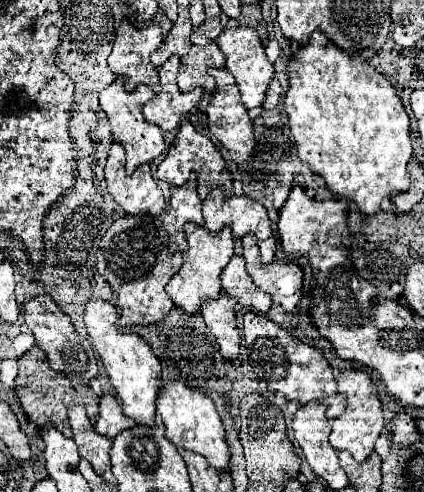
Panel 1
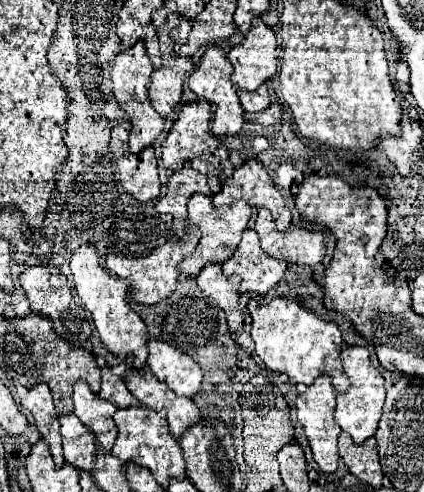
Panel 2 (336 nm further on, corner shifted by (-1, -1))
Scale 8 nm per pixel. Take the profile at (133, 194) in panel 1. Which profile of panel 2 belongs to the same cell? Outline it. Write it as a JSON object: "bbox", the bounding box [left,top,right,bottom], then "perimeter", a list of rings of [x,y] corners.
{"bbox":[111,122,161,202],"perimeter":[[[121,122],[111,132],[111,152],[119,166],[121,186],[139,202],[147,202],[159,196],[161,182],[157,176],[157,160],[153,148],[145,148],[139,154],[131,154],[127,146],[129,122]]]}

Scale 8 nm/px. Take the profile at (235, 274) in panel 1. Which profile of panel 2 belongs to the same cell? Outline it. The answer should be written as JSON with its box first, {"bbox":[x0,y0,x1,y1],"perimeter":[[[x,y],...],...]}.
{"bbox":[223,230,287,296],"perimeter":[[[245,230],[233,258],[223,264],[223,274],[241,276],[241,292],[265,296],[283,278],[285,268],[287,264],[283,260],[269,258],[261,250],[259,236],[255,230]]]}

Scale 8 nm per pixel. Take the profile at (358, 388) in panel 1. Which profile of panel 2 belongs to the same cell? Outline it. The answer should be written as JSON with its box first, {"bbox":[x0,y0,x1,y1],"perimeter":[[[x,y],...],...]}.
{"bbox":[335,346,385,444],"perimeter":[[[349,346],[341,352],[341,362],[347,378],[351,380],[351,386],[347,392],[337,396],[337,408],[335,408],[335,422],[341,426],[343,432],[347,432],[355,444],[365,442],[371,438],[377,430],[381,408],[385,402],[385,380],[381,372],[371,364],[369,350],[365,346]]]}

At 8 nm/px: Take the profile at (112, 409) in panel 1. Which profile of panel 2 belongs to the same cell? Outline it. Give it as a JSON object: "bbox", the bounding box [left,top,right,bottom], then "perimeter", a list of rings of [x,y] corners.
{"bbox":[99,366,139,408],"perimeter":[[[109,366],[101,368],[103,374],[103,382],[101,382],[101,392],[99,396],[107,402],[113,402],[117,408],[131,408],[131,406],[139,406],[139,402],[131,396],[131,392],[127,390],[125,382],[121,380],[121,376],[113,374]]]}

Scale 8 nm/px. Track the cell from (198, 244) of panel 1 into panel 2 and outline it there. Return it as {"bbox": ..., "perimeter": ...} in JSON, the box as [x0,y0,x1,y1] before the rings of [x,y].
{"bbox":[177,194,251,278],"perimeter":[[[201,194],[191,196],[187,208],[189,208],[189,224],[195,224],[201,230],[201,240],[197,244],[197,250],[189,258],[185,258],[179,264],[177,270],[181,274],[187,274],[187,276],[195,278],[197,272],[201,272],[203,266],[207,266],[207,264],[223,264],[233,256],[233,250],[237,250],[237,246],[241,242],[241,234],[247,228],[247,222],[251,218],[251,208],[243,200],[237,200],[237,202],[229,204],[229,206],[215,208],[211,204],[211,198],[201,196]]]}

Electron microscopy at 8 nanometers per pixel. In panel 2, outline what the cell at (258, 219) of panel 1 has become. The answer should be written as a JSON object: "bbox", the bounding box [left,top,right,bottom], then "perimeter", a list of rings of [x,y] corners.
{"bbox":[213,160,291,232],"perimeter":[[[249,160],[241,168],[233,172],[231,178],[223,184],[223,190],[219,194],[213,194],[213,206],[225,206],[235,200],[245,200],[253,208],[267,208],[273,214],[277,230],[285,232],[291,226],[291,212],[285,206],[283,196],[267,176],[265,168]]]}

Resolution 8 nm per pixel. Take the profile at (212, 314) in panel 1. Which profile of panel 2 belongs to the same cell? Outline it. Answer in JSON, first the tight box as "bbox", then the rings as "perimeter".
{"bbox":[195,264,243,332],"perimeter":[[[209,264],[205,266],[205,270],[201,270],[201,274],[195,280],[197,286],[205,292],[205,296],[215,300],[221,306],[221,310],[227,314],[229,330],[231,332],[243,330],[243,316],[239,312],[239,302],[237,302],[241,278],[225,276],[219,264]]]}

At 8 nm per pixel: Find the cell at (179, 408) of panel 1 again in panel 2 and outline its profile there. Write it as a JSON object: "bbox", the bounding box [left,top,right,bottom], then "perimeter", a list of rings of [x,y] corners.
{"bbox":[147,340,203,398],"perimeter":[[[149,340],[147,364],[157,380],[165,382],[175,394],[195,398],[201,392],[203,372],[199,364],[191,356],[177,352],[173,346],[161,340]]]}

